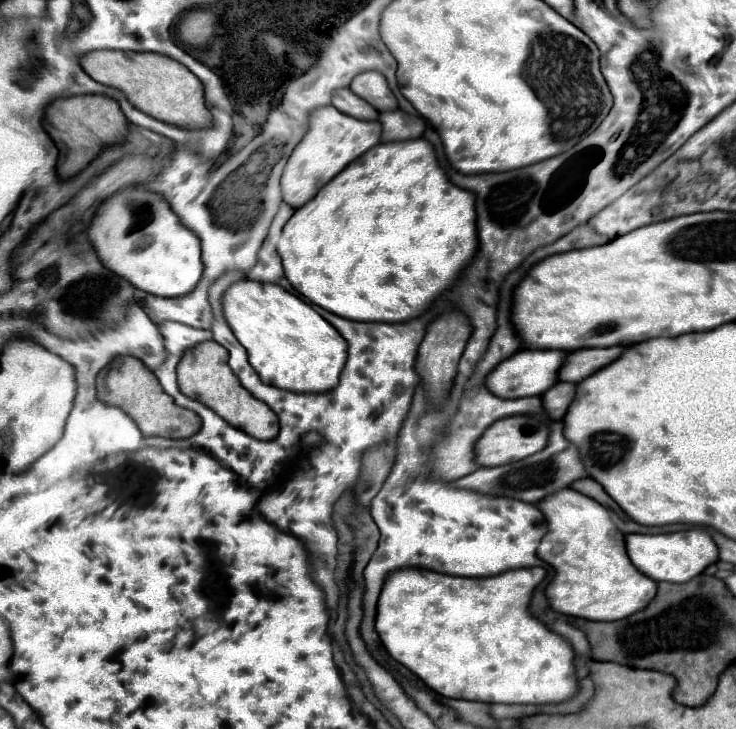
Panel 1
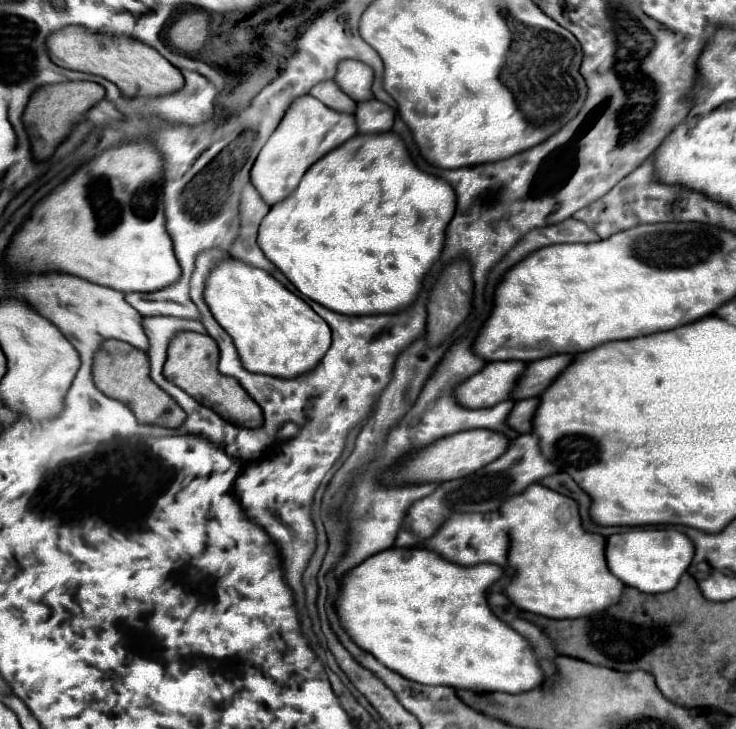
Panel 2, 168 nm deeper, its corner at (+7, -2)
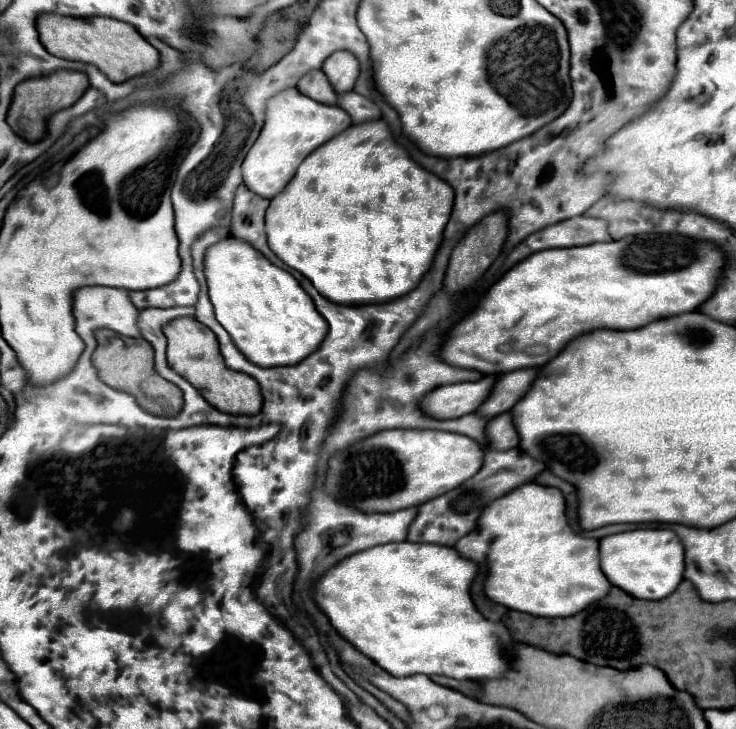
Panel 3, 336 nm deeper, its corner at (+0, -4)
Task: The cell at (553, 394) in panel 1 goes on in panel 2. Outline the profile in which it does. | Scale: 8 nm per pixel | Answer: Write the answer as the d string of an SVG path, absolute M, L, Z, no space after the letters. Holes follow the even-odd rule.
M526 398L526 400L516 402L514 410L510 412L508 424L510 424L516 432L520 432L520 434L532 432L532 418L534 418L538 406L540 406L540 400L538 400L538 398Z

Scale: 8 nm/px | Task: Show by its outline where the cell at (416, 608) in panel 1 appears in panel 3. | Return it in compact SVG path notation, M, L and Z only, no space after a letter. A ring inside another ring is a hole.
M405 540L381 544L379 548L339 560L335 568L329 568L319 576L319 580L315 580L311 598L329 618L339 636L351 640L359 652L375 660L375 664L391 676L443 674L457 680L499 678L507 672L507 658L499 638L495 636L493 624L477 612L469 596L469 586L475 574L477 566L471 560L461 558L453 548L439 544L411 544Z

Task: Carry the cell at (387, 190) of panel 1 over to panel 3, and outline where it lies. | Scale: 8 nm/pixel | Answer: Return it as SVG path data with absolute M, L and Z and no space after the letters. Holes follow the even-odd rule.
M379 118L379 120L367 122L367 124L353 124L351 128L347 128L347 132L341 132L339 136L333 136L331 140L327 140L327 144L321 144L319 148L315 148L315 152L311 152L311 156L307 156L307 160L303 160L303 164L299 164L299 170L295 172L295 178L291 178L287 188L283 188L283 192L279 192L279 196L271 198L271 206L267 208L267 216L265 216L265 226L267 226L269 248L287 266L291 266L291 268L299 270L303 276L307 276L313 282L313 286L319 290L321 296L325 296L337 304L353 304L353 306L377 304L377 302L389 302L389 300L401 298L417 288L423 274L429 270L433 256L443 240L443 230L451 216L451 204L453 204L451 186L445 180L441 180L439 176L435 176L433 172L429 172L429 170L421 168L417 162L413 162L409 158L409 154L405 152L405 148L395 142L387 122L383 118Z

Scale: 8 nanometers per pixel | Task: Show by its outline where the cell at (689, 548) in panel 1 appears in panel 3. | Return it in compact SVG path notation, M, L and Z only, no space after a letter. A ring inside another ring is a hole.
M643 528L611 534L599 540L599 554L601 570L607 576L607 580L613 586L623 588L627 594L641 600L661 600L669 596L683 580L685 550L679 536L673 530Z

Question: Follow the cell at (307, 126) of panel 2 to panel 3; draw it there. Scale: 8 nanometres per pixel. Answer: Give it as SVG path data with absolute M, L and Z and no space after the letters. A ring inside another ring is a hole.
M287 88L283 92L277 92L275 96L269 98L261 134L241 164L245 186L263 198L277 196L295 176L299 164L315 148L319 148L321 144L331 140L331 136L337 136L349 126L351 118L339 106L327 106L315 102L309 96L303 96L297 88Z

